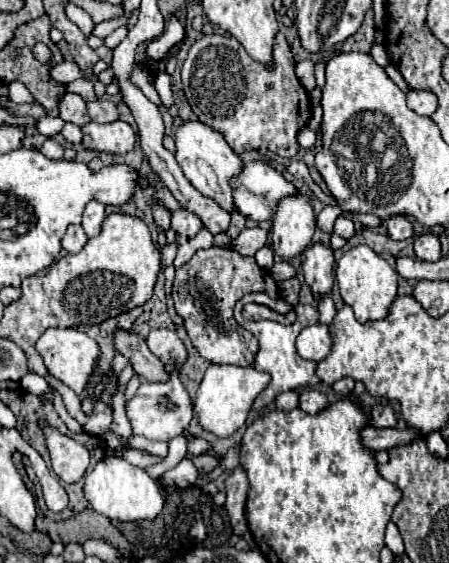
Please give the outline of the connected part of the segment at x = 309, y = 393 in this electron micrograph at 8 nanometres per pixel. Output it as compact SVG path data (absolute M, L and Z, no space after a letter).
M304 389L304 391L300 391L300 409L302 411L306 411L310 415L316 415L326 405L328 405L328 399L320 391L316 391L316 389Z

